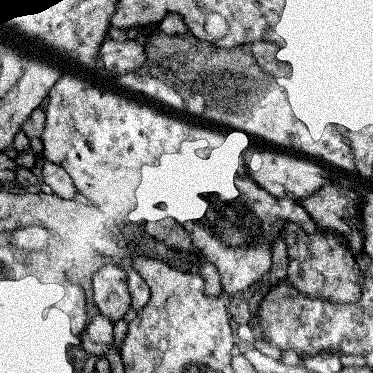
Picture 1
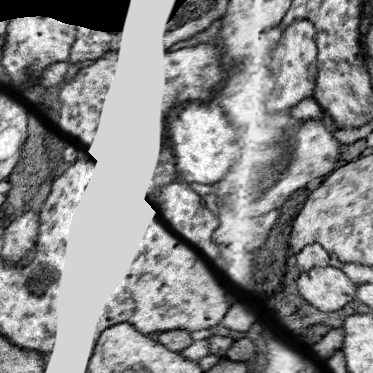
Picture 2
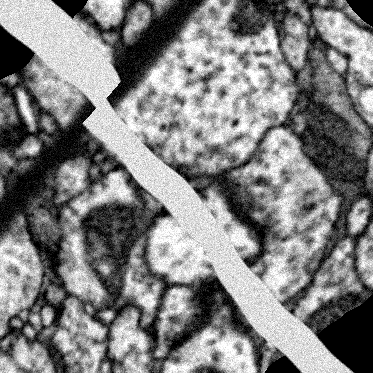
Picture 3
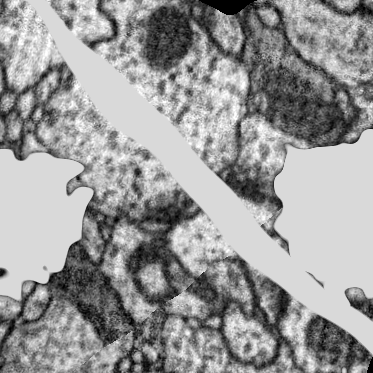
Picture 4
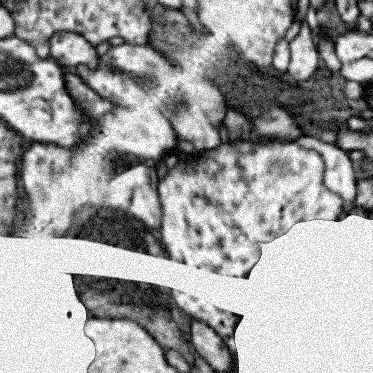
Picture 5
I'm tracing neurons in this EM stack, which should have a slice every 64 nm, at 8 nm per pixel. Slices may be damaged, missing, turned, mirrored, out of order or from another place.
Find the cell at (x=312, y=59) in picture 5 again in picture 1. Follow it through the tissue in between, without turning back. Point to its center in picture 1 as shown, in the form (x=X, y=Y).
(x=110, y=287)

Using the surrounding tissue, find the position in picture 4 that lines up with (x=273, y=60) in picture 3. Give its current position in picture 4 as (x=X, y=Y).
(x=214, y=55)

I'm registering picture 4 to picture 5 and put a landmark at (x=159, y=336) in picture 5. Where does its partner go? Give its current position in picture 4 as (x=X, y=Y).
(x=281, y=40)

